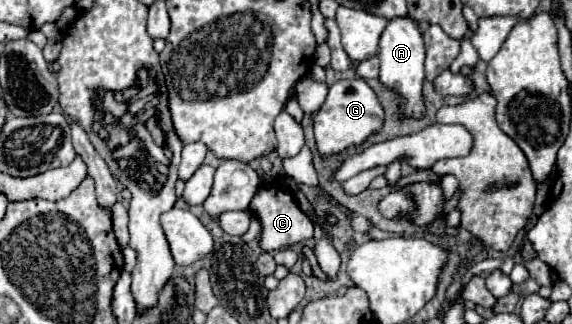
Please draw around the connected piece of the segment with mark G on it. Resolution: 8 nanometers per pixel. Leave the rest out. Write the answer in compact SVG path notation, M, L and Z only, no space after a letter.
M363 78L353 80L337 80L327 94L327 100L319 108L319 112L313 118L315 122L315 142L317 150L323 158L341 154L351 146L363 144L369 136L377 134L383 128L385 112L375 96L375 92L367 86Z

